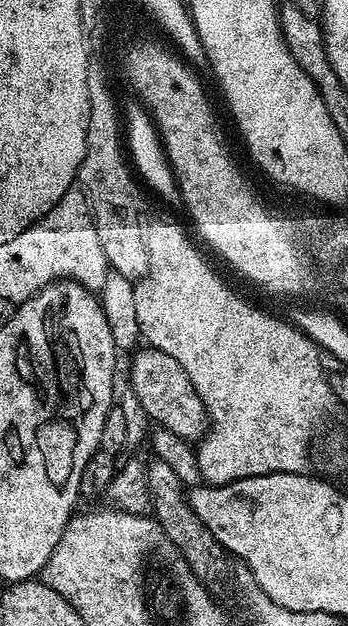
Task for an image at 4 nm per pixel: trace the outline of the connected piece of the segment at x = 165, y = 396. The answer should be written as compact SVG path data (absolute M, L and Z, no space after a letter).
M146 345L145 350L137 348L132 351L133 359L129 362L127 381L133 386L135 396L146 410L146 416L160 429L175 432L175 436L186 440L200 440L207 433L207 415L203 400L199 400L199 392L187 380L187 372L183 372L178 364L167 352L157 350Z

